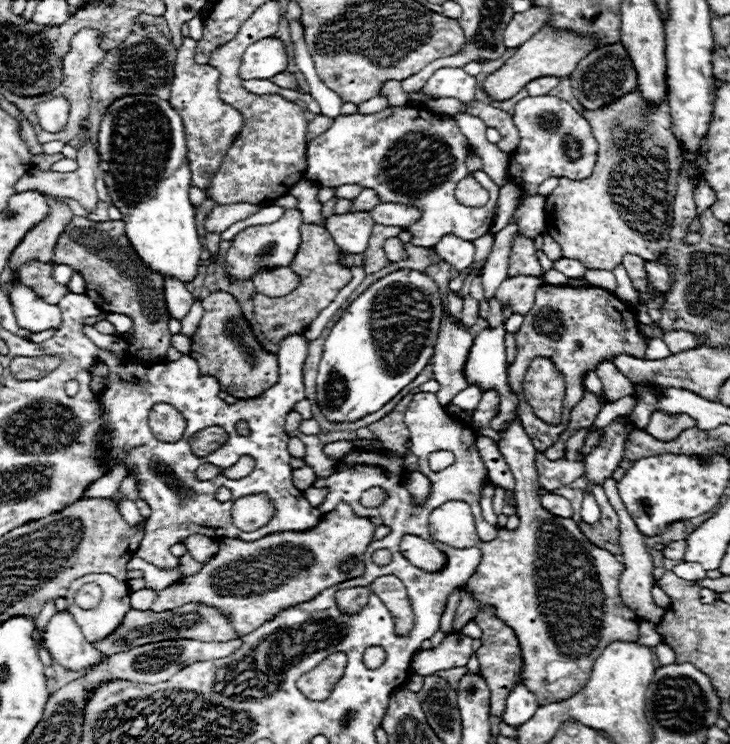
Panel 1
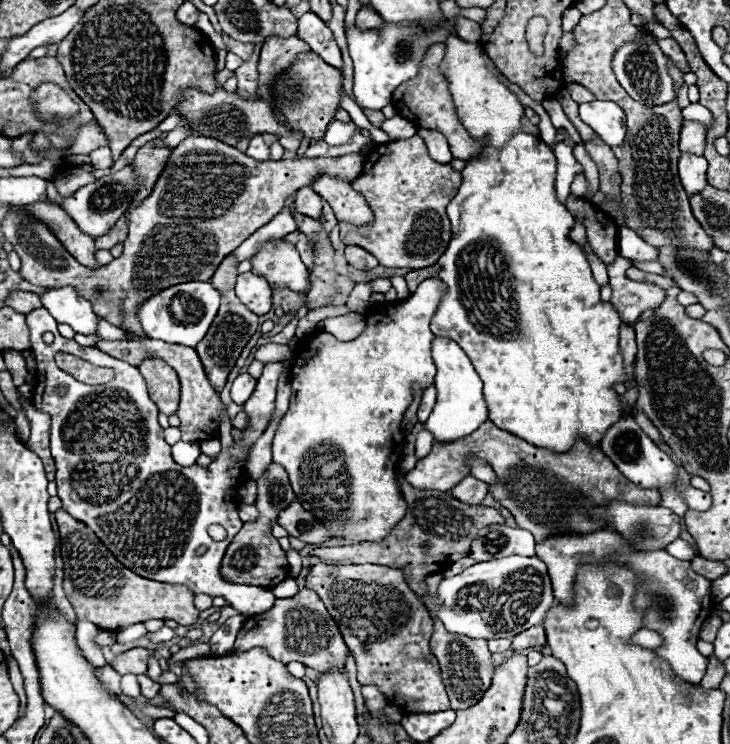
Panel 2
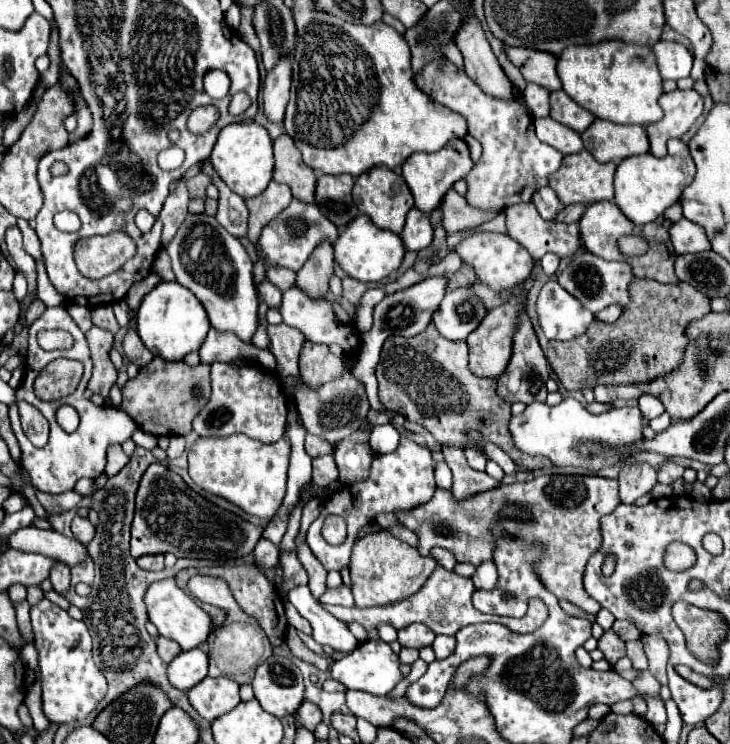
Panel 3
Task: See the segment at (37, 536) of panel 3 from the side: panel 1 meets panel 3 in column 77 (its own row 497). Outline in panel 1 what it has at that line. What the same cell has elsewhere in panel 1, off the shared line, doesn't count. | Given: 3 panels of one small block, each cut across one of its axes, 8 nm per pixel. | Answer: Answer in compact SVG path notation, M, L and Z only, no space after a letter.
M544 494L544 496L540 496L540 502L542 502L542 506L550 512L550 514L554 514L554 516L562 516L562 518L570 518L572 516L572 508L570 508L570 502L564 498L564 496L560 496L560 494Z

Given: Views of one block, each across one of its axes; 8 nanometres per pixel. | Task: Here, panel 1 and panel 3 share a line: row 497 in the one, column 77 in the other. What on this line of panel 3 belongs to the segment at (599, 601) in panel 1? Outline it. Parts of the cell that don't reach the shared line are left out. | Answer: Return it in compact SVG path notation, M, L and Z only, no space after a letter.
M76 516L72 520L72 532L74 532L76 540L82 544L88 544L94 538L94 526L90 524L88 518L82 518L82 516Z

